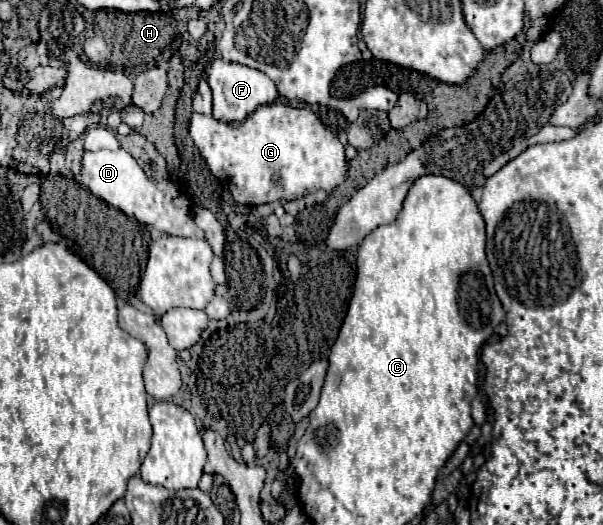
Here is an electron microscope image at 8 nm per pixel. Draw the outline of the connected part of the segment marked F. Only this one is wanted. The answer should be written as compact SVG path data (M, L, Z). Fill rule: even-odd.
M214 59L208 69L208 85L214 93L214 119L224 123L240 123L260 105L274 103L278 99L276 85L262 71L244 67L238 63L228 63L224 59Z

